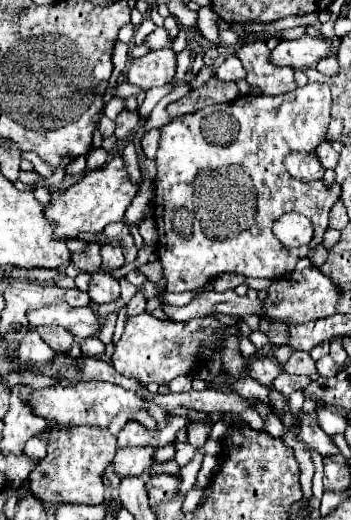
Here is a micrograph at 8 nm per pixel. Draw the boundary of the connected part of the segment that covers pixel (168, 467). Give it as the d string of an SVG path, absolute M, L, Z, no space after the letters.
M174 460L164 462L164 464L156 464L152 468L152 476L156 476L156 474L178 474L178 472L180 472L180 466Z

